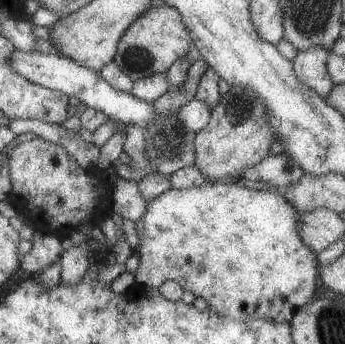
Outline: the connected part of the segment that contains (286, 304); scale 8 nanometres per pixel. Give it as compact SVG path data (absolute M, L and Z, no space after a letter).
M214 181L194 188L171 188L169 191L162 193L147 203L146 212L135 222L140 237L140 242L137 246L140 264L134 274L135 282L142 286L156 288L163 282L176 281L185 291L190 290L196 297L201 296L204 298L210 308L214 309L217 313L235 321L244 322L248 319L262 319L275 322L276 324L290 323L295 312L316 296L316 279L319 278L320 262L318 261L318 254L304 244L298 230L300 215L300 212L292 202L282 194L279 196L267 191L249 189L244 187L244 185L239 186L237 183Z

